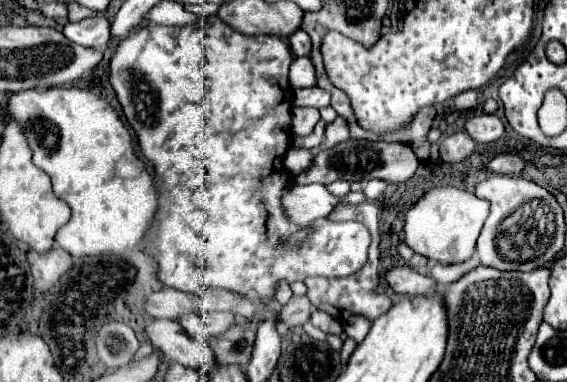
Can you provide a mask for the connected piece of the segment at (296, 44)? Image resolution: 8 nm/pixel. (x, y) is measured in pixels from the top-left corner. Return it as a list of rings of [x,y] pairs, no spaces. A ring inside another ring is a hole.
[[[298,30],[294,32],[290,38],[290,48],[296,56],[310,56],[310,50],[312,50],[312,44],[310,44],[310,36],[304,32],[304,30]]]

